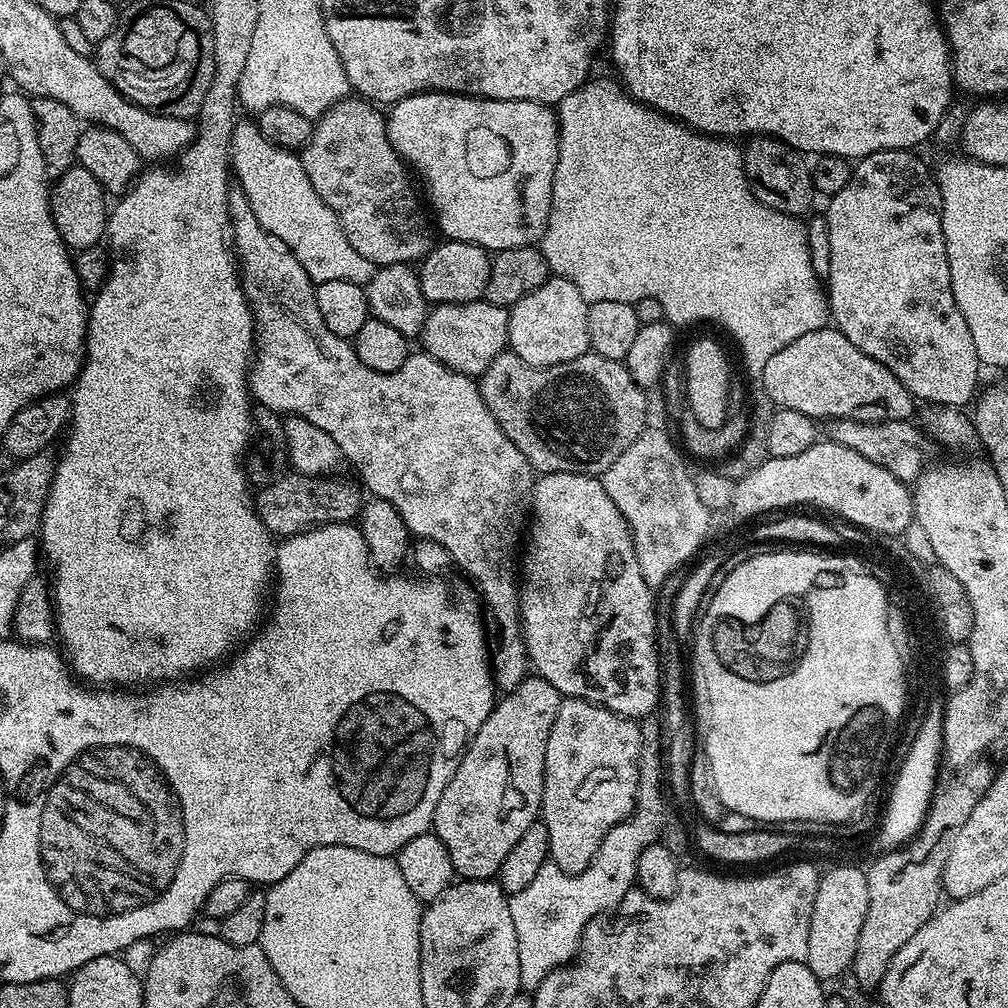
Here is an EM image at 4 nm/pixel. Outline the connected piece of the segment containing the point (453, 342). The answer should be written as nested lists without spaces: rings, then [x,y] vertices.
[[[483,298],[465,304],[437,304],[427,313],[425,326],[418,340],[419,343],[424,343],[421,344],[423,351],[438,362],[442,362],[450,371],[478,378],[484,373],[486,366],[490,366],[494,358],[498,358],[498,354],[502,354],[509,347],[508,313],[509,309],[494,306],[489,300]]]

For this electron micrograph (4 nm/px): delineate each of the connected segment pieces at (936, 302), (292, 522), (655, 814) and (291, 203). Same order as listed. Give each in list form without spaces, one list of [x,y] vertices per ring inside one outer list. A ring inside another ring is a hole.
[[[891,148],[881,152],[871,152],[869,156],[861,156],[855,161],[852,169],[850,182],[846,182],[845,188],[838,190],[827,201],[828,209],[823,213],[829,226],[830,238],[830,270],[826,275],[826,295],[828,297],[828,310],[831,323],[862,354],[870,354],[874,362],[882,362],[902,386],[917,401],[925,400],[928,406],[939,406],[942,408],[963,409],[964,404],[971,405],[977,395],[976,383],[980,380],[982,365],[978,358],[978,350],[974,350],[974,338],[970,338],[970,326],[966,326],[966,318],[962,318],[962,310],[958,310],[958,302],[954,298],[954,290],[950,282],[950,262],[946,258],[946,238],[942,234],[942,198],[940,197],[940,185],[937,177],[916,157],[915,151],[907,148]]]
[[[285,474],[261,487],[254,503],[260,513],[260,520],[276,538],[296,536],[323,524],[347,524],[359,517],[365,497],[360,496],[362,488],[355,479],[336,480],[332,476],[301,476]]]
[[[655,715],[643,717],[639,721],[640,725],[640,769],[638,770],[638,790],[636,791],[636,808],[632,811],[632,815],[627,820],[618,822],[618,826],[614,826],[614,830],[610,830],[610,834],[606,834],[606,838],[602,842],[602,846],[597,850],[596,857],[593,858],[586,866],[586,870],[582,870],[576,876],[569,876],[567,872],[561,870],[557,864],[551,862],[544,864],[542,870],[538,870],[538,875],[530,881],[530,886],[526,886],[526,890],[518,890],[518,894],[508,896],[508,905],[510,906],[510,918],[514,921],[514,934],[518,934],[518,970],[520,971],[520,986],[524,990],[534,990],[546,978],[546,974],[550,974],[556,968],[563,968],[572,963],[575,955],[580,950],[580,939],[586,930],[586,926],[597,918],[603,917],[605,914],[611,913],[613,910],[619,909],[621,902],[626,898],[626,894],[632,891],[636,884],[636,867],[638,866],[638,858],[642,854],[642,850],[646,850],[646,846],[657,843],[661,839],[664,830],[664,821],[666,819],[666,811],[664,812],[664,792],[666,788],[666,760],[662,755],[662,744],[660,748],[660,736],[662,737],[662,724]]]
[[[241,119],[232,135],[232,154],[230,157],[234,176],[238,179],[238,187],[246,194],[250,208],[254,210],[254,218],[274,234],[274,238],[282,238],[286,246],[302,262],[302,270],[316,284],[322,282],[354,282],[367,286],[377,271],[372,264],[354,246],[350,246],[350,238],[342,230],[342,222],[336,212],[322,202],[318,190],[306,178],[306,170],[302,166],[299,155],[295,151],[280,148],[264,137],[259,123]]]

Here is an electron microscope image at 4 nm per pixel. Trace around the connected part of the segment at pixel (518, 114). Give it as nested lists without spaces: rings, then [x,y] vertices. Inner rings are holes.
[[[419,92],[391,105],[386,119],[394,150],[413,173],[420,172],[447,239],[474,242],[492,254],[539,245],[548,225],[560,141],[560,122],[549,105]]]

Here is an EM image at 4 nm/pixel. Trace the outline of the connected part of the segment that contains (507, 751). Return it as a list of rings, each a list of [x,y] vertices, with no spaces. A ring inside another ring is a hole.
[[[535,674],[525,676],[521,684],[497,699],[492,713],[488,715],[486,722],[482,722],[482,730],[478,730],[478,734],[474,734],[474,738],[470,742],[470,746],[466,750],[458,770],[454,770],[454,778],[450,778],[446,790],[442,790],[442,798],[438,798],[438,810],[434,810],[431,831],[440,839],[442,846],[446,846],[446,850],[450,854],[452,871],[460,880],[493,879],[499,873],[502,862],[506,862],[506,854],[510,854],[510,850],[514,850],[514,845],[518,843],[518,838],[522,838],[522,834],[526,834],[526,830],[530,830],[530,826],[537,823],[540,816],[540,807],[542,806],[542,794],[544,793],[546,738],[550,738],[550,726],[554,726],[554,718],[558,718],[561,699],[560,692],[554,690],[554,686],[550,686],[550,682],[546,682],[546,678]]]

